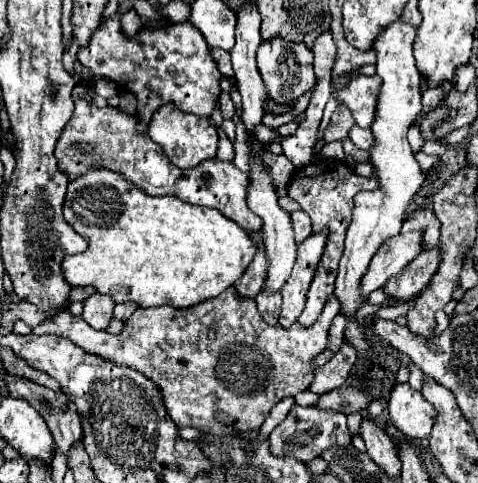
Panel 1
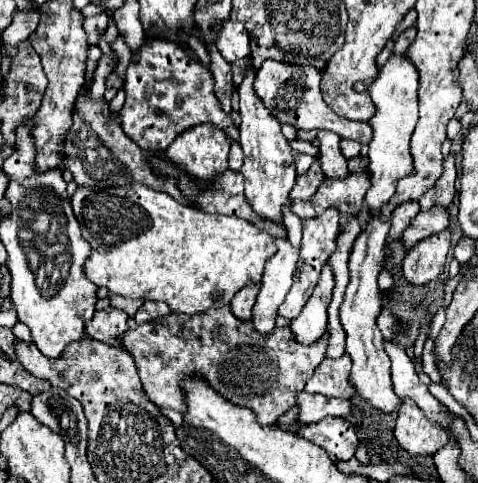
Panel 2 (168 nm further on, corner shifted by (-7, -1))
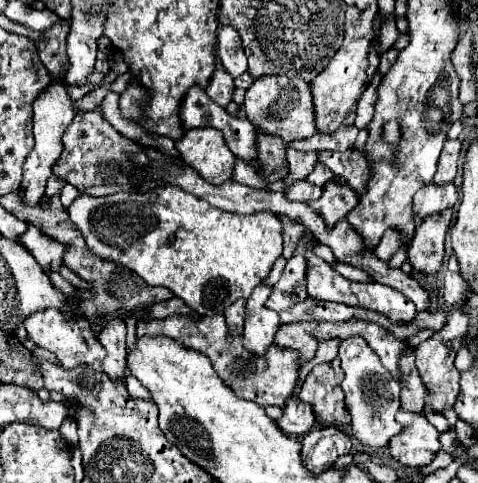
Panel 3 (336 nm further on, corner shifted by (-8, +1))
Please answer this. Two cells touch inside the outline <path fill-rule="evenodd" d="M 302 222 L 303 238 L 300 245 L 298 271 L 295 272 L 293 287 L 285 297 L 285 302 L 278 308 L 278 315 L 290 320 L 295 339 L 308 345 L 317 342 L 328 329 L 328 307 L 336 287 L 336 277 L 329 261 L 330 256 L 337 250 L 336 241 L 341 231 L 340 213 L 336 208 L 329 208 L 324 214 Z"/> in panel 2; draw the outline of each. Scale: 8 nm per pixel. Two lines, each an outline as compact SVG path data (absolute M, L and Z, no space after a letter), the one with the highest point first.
M329 208L324 214L302 220L302 222L303 238L300 245L298 271L295 272L293 287L285 297L285 302L278 308L278 315L290 321L301 314L301 310L315 291L323 266L330 261L330 256L337 250L336 241L341 231L340 213L336 208Z
M330 262L323 266L315 291L301 310L301 314L290 322L291 331L302 344L317 342L328 329L328 307L334 296L336 277Z

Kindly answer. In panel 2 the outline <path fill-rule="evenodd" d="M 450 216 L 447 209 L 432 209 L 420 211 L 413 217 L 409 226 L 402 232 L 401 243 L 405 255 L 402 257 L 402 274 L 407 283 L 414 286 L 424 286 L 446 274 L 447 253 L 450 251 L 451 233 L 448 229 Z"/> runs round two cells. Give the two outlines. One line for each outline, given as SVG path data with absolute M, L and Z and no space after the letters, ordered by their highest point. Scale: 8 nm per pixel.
M436 208L420 211L402 232L401 243L404 246L404 251L410 251L414 249L414 246L418 246L419 242L425 241L425 238L448 229L449 218L447 209Z
M449 229L419 242L402 257L402 274L407 283L424 286L446 274L447 253L450 251Z

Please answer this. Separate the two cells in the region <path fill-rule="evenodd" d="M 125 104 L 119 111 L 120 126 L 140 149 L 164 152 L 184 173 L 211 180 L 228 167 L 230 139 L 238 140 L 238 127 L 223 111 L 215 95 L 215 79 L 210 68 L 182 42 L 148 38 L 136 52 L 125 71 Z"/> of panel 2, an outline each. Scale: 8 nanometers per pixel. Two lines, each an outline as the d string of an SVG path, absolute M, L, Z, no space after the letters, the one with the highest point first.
M148 38L133 53L122 90L126 99L119 111L120 126L142 150L164 152L181 132L203 123L217 126L229 139L238 140L240 136L233 118L223 111L215 95L215 79L210 68L182 42Z
M209 123L197 124L176 136L174 142L164 150L167 159L175 163L184 173L198 179L211 180L228 167L230 139L223 130Z

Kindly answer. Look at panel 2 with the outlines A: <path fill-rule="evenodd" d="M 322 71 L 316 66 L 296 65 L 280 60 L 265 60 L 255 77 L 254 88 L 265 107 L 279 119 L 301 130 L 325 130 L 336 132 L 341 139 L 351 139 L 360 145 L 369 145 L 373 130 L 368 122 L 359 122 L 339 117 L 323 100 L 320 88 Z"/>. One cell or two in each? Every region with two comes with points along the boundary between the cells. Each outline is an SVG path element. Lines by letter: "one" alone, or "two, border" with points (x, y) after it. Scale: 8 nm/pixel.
A: one

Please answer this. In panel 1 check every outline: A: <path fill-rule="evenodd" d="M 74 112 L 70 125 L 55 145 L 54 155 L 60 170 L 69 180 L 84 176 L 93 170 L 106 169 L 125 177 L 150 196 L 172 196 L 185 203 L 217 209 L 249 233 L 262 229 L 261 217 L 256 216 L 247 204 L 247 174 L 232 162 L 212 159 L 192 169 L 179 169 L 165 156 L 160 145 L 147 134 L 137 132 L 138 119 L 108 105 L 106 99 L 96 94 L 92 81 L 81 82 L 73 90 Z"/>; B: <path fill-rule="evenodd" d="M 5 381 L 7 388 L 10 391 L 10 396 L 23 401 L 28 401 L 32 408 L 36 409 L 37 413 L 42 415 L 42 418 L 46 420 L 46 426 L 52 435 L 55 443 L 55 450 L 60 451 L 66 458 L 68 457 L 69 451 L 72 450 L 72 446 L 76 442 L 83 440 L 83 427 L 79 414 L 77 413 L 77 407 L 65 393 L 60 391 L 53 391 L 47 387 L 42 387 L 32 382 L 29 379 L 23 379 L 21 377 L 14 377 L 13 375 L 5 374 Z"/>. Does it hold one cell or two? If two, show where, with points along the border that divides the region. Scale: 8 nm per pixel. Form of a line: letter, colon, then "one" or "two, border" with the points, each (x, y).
A: one
B: one

